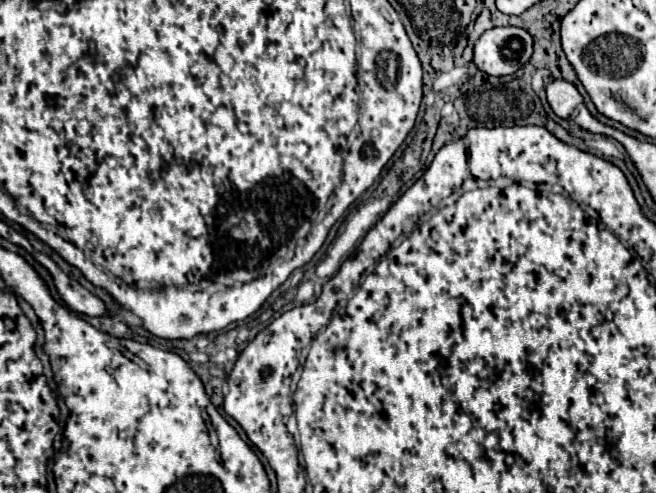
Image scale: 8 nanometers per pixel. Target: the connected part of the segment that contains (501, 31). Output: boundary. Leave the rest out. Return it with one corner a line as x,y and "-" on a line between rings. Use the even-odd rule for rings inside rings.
514,26
486,30
474,46
474,64
490,76
508,76
532,56
532,36

